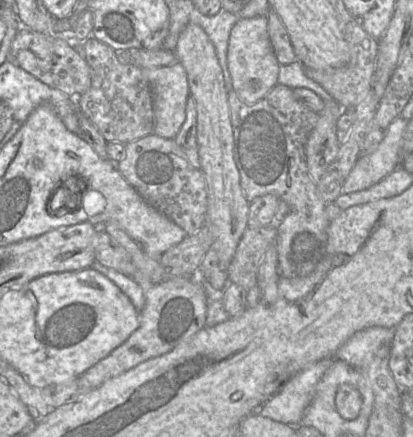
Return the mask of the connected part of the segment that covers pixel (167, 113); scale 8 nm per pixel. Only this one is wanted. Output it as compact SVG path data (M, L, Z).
M177 61L169 66L142 69L142 72L153 94L153 133L174 140L186 119L190 97L186 71Z

